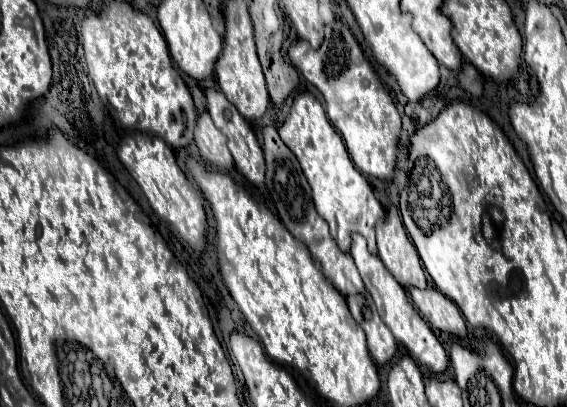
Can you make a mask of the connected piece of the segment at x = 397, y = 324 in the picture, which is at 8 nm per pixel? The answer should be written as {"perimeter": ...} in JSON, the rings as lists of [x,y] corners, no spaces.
{"perimeter":[[[352,234],[352,248],[350,248],[350,254],[360,270],[360,276],[364,280],[364,286],[366,290],[372,294],[376,306],[378,306],[378,312],[380,312],[380,318],[384,320],[384,324],[392,330],[396,342],[404,344],[410,352],[410,356],[418,362],[418,364],[424,364],[428,366],[432,372],[444,372],[446,366],[448,366],[448,356],[446,356],[446,350],[442,348],[442,344],[438,342],[438,338],[434,336],[432,328],[428,326],[426,320],[420,318],[420,314],[414,310],[406,290],[396,282],[396,278],[386,270],[386,266],[382,264],[382,260],[376,256],[376,254],[370,254],[368,248],[366,248],[366,238],[362,238],[360,234]]]}

